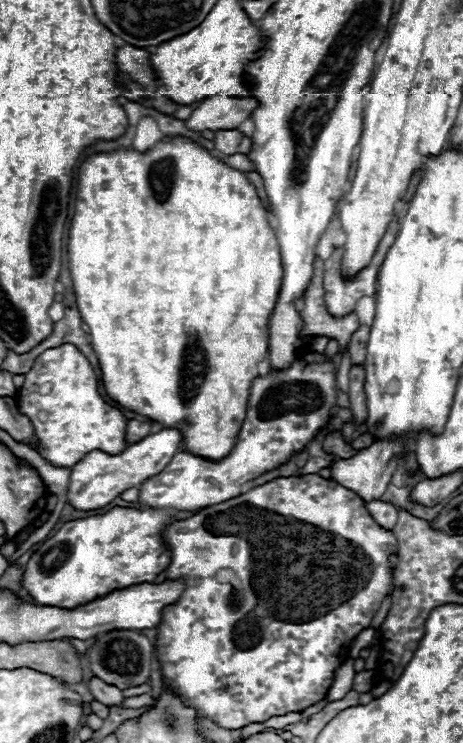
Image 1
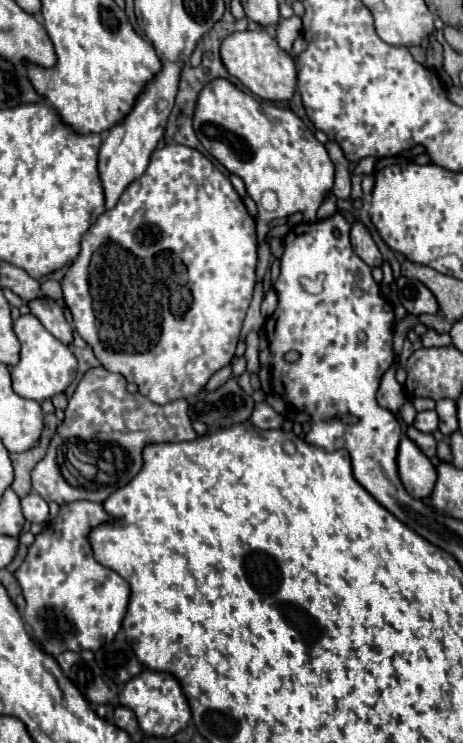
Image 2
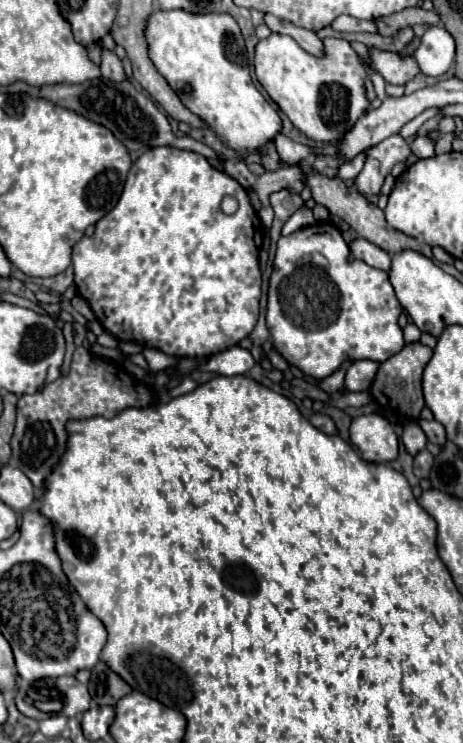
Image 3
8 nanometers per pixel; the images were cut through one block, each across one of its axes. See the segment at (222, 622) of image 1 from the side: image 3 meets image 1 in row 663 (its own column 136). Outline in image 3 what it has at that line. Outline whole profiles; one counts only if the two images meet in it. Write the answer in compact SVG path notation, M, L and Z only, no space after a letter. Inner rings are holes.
M156 146L146 150L130 168L130 174L126 178L124 190L120 194L118 204L100 220L96 222L96 230L92 236L84 236L76 246L72 248L72 266L74 266L74 284L78 294L90 304L96 320L102 324L106 332L110 332L114 338L124 340L124 342L136 342L144 348L156 348L162 350L164 354L172 354L176 358L208 358L212 354L218 354L222 350L234 348L242 338L248 338L250 332L256 326L258 312L260 312L260 294L262 294L262 274L258 268L258 252L262 248L264 240L264 224L258 218L256 210L250 204L248 192L226 172L214 168L204 156L190 152L190 150L180 150L174 146ZM224 196L234 196L240 204L238 212L228 216L220 210L220 200Z

